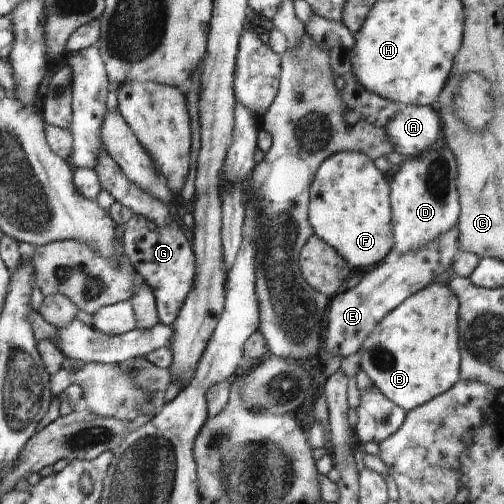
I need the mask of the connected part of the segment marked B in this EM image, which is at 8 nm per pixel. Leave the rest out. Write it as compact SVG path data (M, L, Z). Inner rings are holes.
M445 283L428 286L428 289L409 297L399 308L392 310L379 323L360 352L361 370L364 370L388 400L406 413L427 404L447 392L461 378L462 349L459 347L459 298Z

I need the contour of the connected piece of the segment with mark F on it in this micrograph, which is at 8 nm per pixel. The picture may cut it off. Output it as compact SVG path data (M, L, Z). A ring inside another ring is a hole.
M340 151L340 154L335 153L332 158L328 158L328 162L324 162L324 166L320 166L320 174L316 174L316 182L312 182L312 225L316 226L316 235L322 239L329 246L335 248L340 255L344 256L344 259L355 268L366 268L367 266L379 265L380 263L388 260L392 257L392 248L395 246L394 228L392 222L394 216L390 212L391 202L391 186L388 186L386 178L382 176L382 172L374 166L374 162L368 158L367 155L360 153L359 151Z

